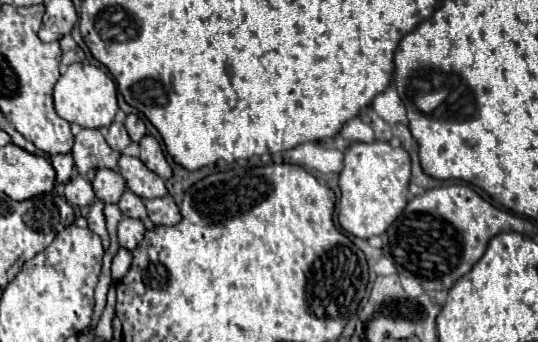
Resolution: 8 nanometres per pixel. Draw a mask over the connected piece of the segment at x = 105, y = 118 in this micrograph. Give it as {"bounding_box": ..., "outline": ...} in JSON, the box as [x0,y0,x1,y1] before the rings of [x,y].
{"bounding_box":[54,63,118,127],"outline":[[[72,63],[54,85],[54,107],[56,113],[68,123],[78,123],[82,127],[108,127],[118,111],[116,85],[106,71],[90,63]]]}

